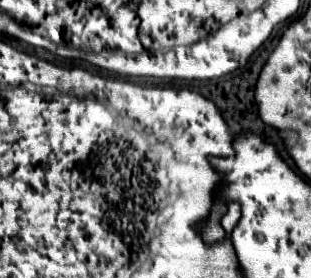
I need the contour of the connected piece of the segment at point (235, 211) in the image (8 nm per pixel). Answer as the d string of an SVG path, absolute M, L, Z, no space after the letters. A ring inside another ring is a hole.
M231 202L231 204L229 204L229 210L227 210L227 214L225 214L225 216L223 216L223 220L221 220L223 228L231 232L231 230L233 230L233 226L239 222L239 216L241 216L241 208L239 208L239 204Z

